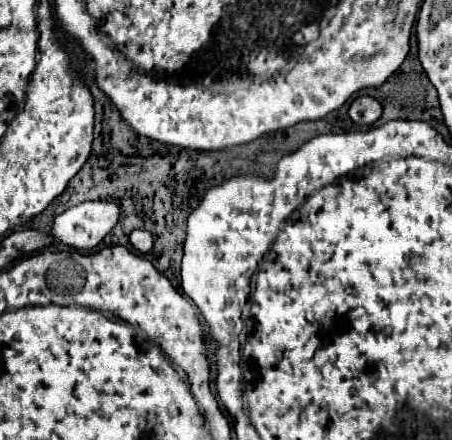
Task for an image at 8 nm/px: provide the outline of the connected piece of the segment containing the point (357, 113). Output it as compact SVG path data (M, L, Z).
M358 96L352 100L350 104L350 110L348 110L348 116L356 122L356 124L362 124L362 126L370 126L374 124L382 114L382 106L370 98L370 96Z

